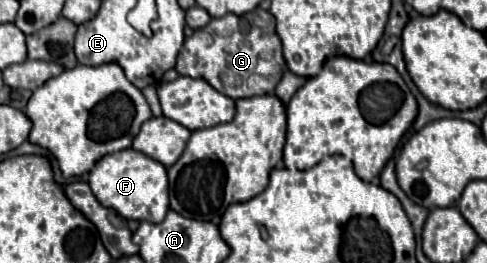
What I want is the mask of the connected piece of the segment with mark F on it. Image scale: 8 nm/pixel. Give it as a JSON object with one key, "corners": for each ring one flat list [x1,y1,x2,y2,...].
{"corners":[[133,148,101,158,89,172,87,184,105,208,115,210,125,220,147,220,151,224,159,224,169,210,165,166]]}

